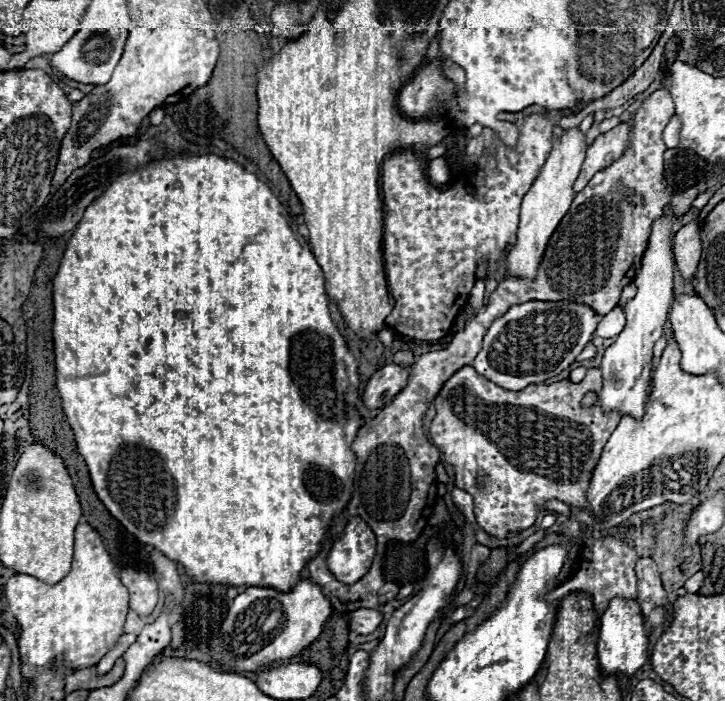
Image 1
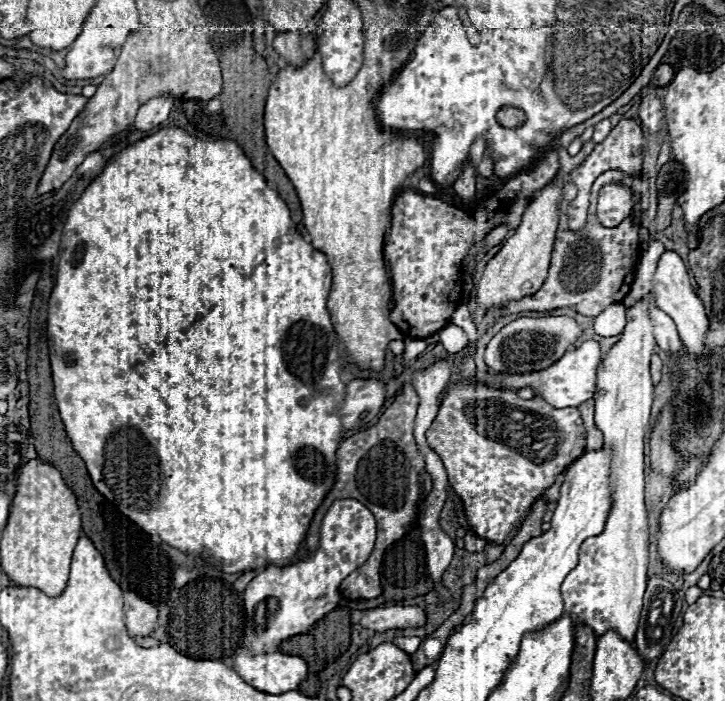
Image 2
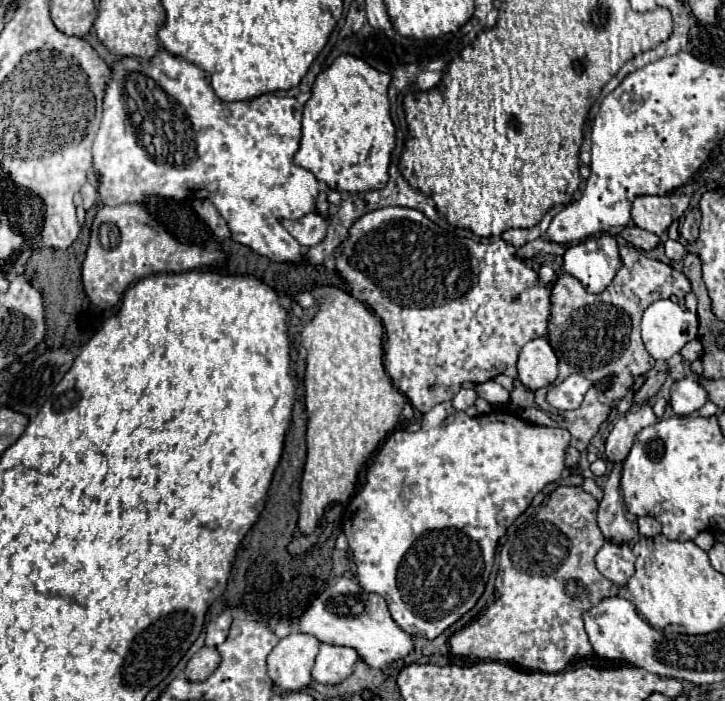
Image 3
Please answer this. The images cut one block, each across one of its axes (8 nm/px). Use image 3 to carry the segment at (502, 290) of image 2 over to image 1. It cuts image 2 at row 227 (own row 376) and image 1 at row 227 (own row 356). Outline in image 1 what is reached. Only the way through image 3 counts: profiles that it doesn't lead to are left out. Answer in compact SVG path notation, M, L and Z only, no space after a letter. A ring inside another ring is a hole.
M578 128L566 130L566 134L558 142L554 142L548 160L540 168L538 178L534 180L532 188L528 190L528 194L522 200L518 240L506 256L506 266L504 266L506 278L526 278L526 280L536 278L538 266L540 266L542 256L546 252L546 244L570 208L570 202L574 196L572 184L580 172L584 156L586 156L586 144L584 144L584 136L580 134Z

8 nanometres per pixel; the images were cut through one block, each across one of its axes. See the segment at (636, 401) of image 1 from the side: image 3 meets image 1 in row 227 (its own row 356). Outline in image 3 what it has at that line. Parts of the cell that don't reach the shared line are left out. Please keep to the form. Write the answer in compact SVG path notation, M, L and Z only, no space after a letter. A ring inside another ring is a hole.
M656 300L646 308L642 316L642 340L654 360L670 360L674 354L678 354L684 348L684 344L688 344L694 338L698 338L698 316L696 314L682 310L672 300Z

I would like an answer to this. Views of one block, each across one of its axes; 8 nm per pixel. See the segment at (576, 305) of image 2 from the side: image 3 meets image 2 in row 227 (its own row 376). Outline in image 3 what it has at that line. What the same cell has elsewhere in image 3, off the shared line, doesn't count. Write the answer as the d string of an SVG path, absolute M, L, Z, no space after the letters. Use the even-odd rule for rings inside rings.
M620 246L620 260L622 266L618 274L600 294L588 292L572 274L562 274L552 284L552 320L548 326L548 340L560 360L560 374L556 382L562 382L574 372L580 372L594 384L610 372L616 376L612 390L598 392L598 388L590 388L578 410L560 412L562 422L558 424L572 434L570 446L580 452L586 450L588 440L598 432L600 424L608 418L610 408L624 398L634 380L650 372L656 364L640 338L640 318L644 310L660 298L670 298L674 294L680 300L692 290L692 284L684 272L678 272L660 260L646 258L634 246Z

